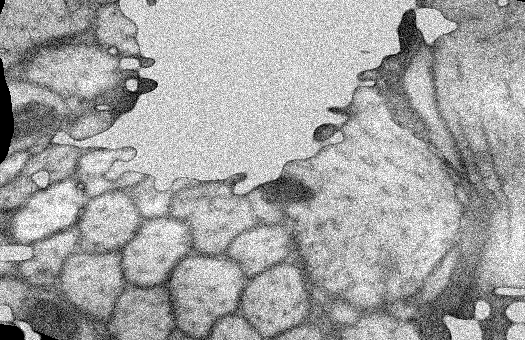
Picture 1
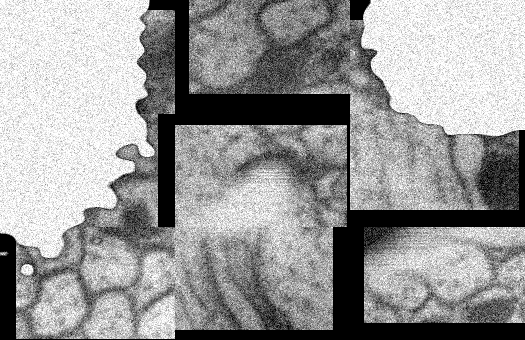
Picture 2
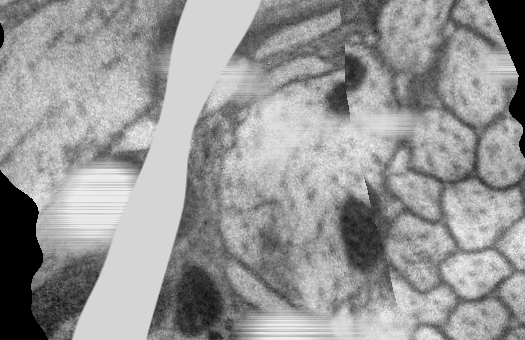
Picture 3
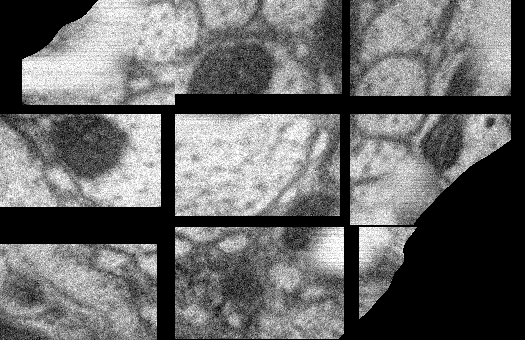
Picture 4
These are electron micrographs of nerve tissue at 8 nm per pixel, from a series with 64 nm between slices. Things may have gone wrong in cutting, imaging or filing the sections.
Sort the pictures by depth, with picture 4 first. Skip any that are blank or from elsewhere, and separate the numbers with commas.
4, 3, 2, 1

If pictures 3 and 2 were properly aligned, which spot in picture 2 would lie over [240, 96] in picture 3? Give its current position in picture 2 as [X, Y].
[259, 304]

